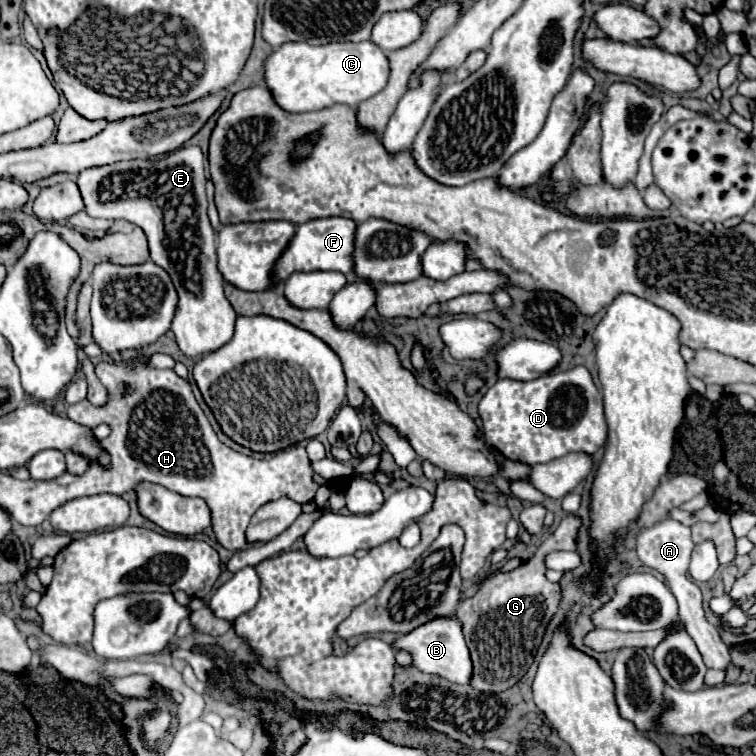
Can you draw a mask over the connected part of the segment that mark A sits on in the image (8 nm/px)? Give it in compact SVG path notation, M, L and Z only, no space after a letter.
M662 520L650 528L640 528L636 534L636 554L638 558L648 566L654 568L656 572L660 572L666 580L666 586L670 588L670 592L674 594L676 602L678 602L678 610L680 610L680 618L686 624L686 632L690 634L690 638L694 640L694 644L698 646L704 664L708 668L728 668L730 666L730 654L728 654L728 646L724 644L722 636L718 634L716 626L710 624L704 618L704 610L702 610L702 592L700 588L688 580L688 566L690 566L690 556L694 550L694 542L690 538L690 528L680 524L678 520Z

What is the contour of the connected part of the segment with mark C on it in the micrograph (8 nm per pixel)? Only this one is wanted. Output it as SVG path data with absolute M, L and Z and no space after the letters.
M306 42L282 44L266 60L266 84L274 92L274 100L288 112L312 112L332 104L358 106L378 94L390 76L386 52L374 42L334 42L326 46L310 46Z

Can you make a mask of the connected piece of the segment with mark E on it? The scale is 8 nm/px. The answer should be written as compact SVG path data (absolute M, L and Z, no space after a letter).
M198 146L178 148L166 158L160 160L128 160L128 162L114 162L108 166L88 168L80 172L78 176L78 188L82 192L86 212L94 218L106 218L106 220L126 220L136 226L140 226L148 238L150 246L150 260L156 262L160 268L164 268L170 278L174 280L174 286L178 288L178 312L172 322L172 332L176 336L176 342L180 350L190 356L206 356L220 346L224 346L234 336L234 322L236 312L228 298L224 296L224 278L218 270L218 258L216 258L216 238L214 230L208 222L208 200L206 200L206 176L204 176L204 156Z

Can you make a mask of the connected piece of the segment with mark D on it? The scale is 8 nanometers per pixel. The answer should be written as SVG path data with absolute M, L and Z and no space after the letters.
M584 366L566 372L548 372L528 382L498 380L480 400L478 412L484 422L486 442L502 456L530 466L570 452L594 454L608 438L602 394Z

